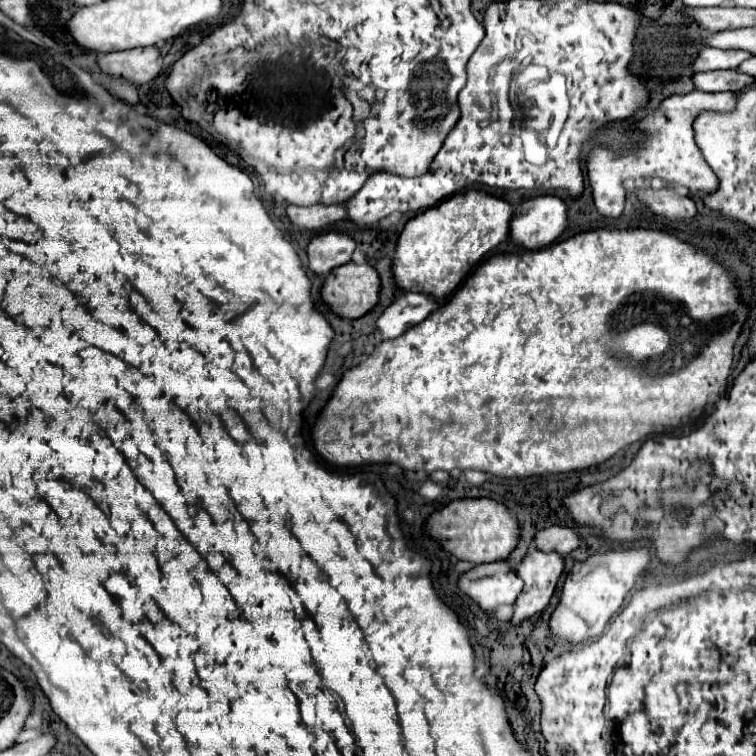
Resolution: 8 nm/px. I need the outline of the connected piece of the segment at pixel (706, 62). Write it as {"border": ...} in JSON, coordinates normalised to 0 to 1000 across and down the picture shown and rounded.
{"border":[[[930,65],[919,83],[917,83],[917,94],[946,94],[946,91],[975,91],[975,86],[980,86],[988,75],[993,75],[993,70],[988,67],[956,67],[956,65]]]}

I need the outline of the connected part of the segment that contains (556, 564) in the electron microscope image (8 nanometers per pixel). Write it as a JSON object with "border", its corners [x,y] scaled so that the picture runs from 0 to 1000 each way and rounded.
{"border":[[[705,726],[692,737],[684,750],[684,761],[694,769],[694,776],[684,790],[684,808],[676,819],[679,824],[689,824],[726,800],[745,753],[747,742],[739,731],[718,731],[716,726]]]}

